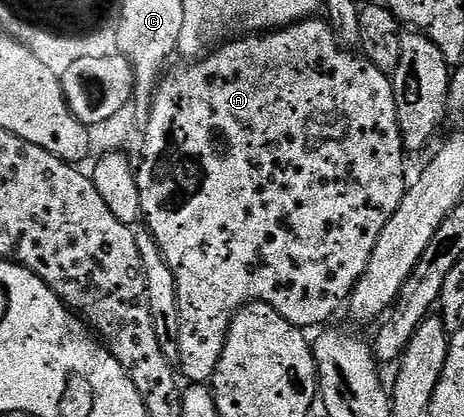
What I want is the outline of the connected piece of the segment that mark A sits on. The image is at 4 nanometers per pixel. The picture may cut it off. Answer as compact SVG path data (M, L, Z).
M311 18L290 24L287 28L228 40L201 60L186 62L181 66L183 68L170 68L158 82L140 157L142 165L137 165L136 175L145 227L154 236L178 287L180 342L177 367L185 379L187 376L187 381L206 384L214 379L230 321L246 304L257 302L272 306L285 320L303 330L311 330L317 324L333 318L334 311L349 301L356 282L366 273L368 258L372 258L380 230L384 230L388 218L396 214L404 198L408 175L406 164L402 161L404 149L393 79L381 72L371 60L344 46L325 19Z

